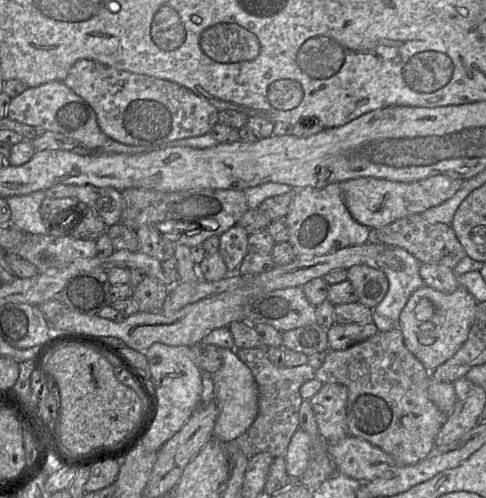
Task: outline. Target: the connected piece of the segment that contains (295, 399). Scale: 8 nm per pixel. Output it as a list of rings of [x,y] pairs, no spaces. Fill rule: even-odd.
[[[264,347],[254,348],[240,348],[235,349],[237,356],[242,362],[244,362],[252,372],[252,375],[257,384],[258,390],[258,413],[251,424],[251,426],[239,437],[223,442],[223,449],[226,450],[226,456],[228,461],[228,473],[229,473],[229,455],[233,452],[242,451],[243,454],[250,459],[252,456],[258,453],[267,452],[274,458],[285,455],[290,440],[299,428],[298,411],[303,401],[300,395],[301,386],[315,378],[315,369],[308,364],[295,366],[295,367],[279,367],[274,365],[267,357],[266,349]]]

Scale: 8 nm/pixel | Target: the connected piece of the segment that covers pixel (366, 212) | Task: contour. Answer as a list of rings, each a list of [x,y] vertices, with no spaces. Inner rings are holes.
[[[435,175],[415,182],[396,182],[375,177],[361,177],[341,183],[343,197],[353,218],[372,230],[398,219],[421,214],[450,199],[463,185],[464,179]]]

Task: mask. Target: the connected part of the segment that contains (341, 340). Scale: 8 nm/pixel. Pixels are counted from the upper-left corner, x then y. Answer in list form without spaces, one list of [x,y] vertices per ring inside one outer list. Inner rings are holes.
[[[333,324],[327,329],[329,350],[345,350],[363,342],[378,332],[377,326],[369,324]]]

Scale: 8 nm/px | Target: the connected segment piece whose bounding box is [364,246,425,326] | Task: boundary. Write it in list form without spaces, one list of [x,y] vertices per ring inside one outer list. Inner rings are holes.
[[[387,246],[385,250],[368,258],[364,264],[381,270],[388,278],[389,288],[383,300],[373,309],[396,323],[413,292],[424,284],[420,276],[421,262],[405,249]]]

